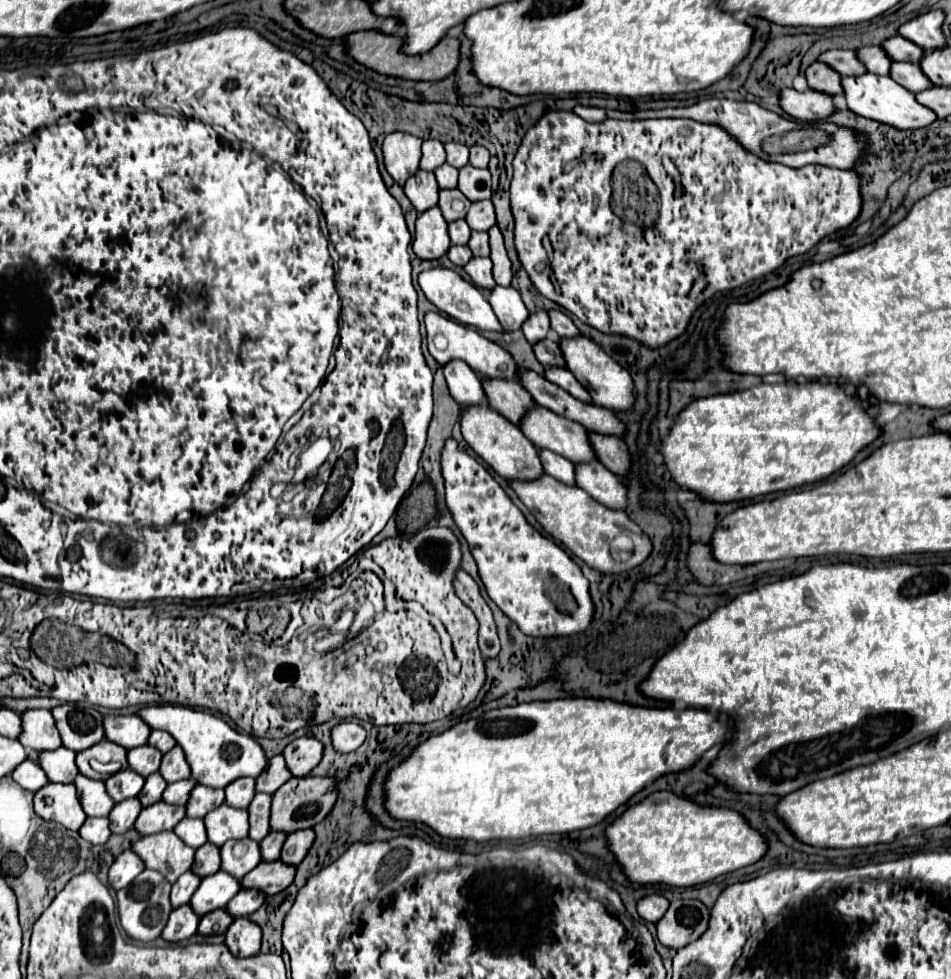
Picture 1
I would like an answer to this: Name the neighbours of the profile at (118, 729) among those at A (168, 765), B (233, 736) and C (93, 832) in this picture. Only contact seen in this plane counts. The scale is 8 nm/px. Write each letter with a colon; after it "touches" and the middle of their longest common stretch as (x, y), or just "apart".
A: apart
B: touches (144, 721)
C: apart

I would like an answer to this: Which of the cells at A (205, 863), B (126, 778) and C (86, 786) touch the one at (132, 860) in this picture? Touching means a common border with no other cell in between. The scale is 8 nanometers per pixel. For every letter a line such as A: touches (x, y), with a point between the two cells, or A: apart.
A: apart
B: apart
C: apart

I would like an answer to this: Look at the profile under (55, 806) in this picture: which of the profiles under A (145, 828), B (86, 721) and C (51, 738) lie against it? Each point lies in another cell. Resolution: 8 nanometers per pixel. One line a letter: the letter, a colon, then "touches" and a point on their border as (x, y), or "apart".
A: apart
B: apart
C: apart

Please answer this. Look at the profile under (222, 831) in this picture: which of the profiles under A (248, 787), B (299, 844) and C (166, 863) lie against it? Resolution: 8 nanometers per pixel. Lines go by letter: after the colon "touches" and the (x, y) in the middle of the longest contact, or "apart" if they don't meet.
A: touches (234, 806)
B: apart
C: apart

